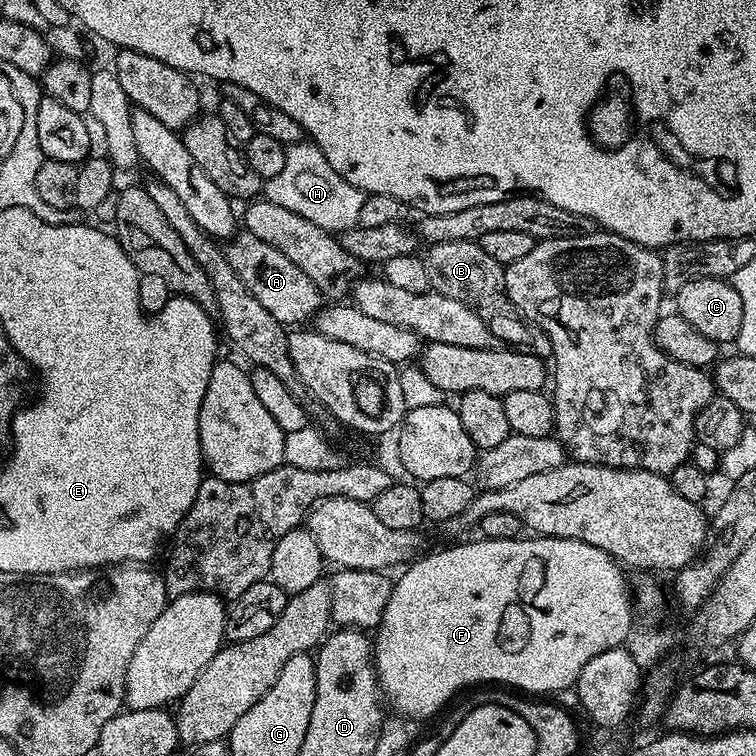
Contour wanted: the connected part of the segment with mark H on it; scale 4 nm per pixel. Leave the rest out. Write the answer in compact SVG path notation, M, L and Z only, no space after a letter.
M311 142L287 145L282 171L266 181L262 192L270 202L286 206L286 210L294 210L294 214L302 214L306 222L314 222L314 226L333 234L359 225L358 214L365 198L365 193L350 186L350 182L346 182L330 162L326 162L326 154L322 154L320 147Z

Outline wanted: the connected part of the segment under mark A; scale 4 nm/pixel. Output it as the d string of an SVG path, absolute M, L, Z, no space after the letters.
M241 231L223 245L223 250L234 274L242 278L242 286L246 286L246 290L250 290L250 294L254 294L254 298L258 298L262 307L270 310L280 324L300 326L303 320L311 321L320 311L322 297L318 286L314 286L314 282L310 282L310 278L306 278L290 258L286 258L286 254L278 254L274 246L266 246L262 238L254 238L254 234Z

